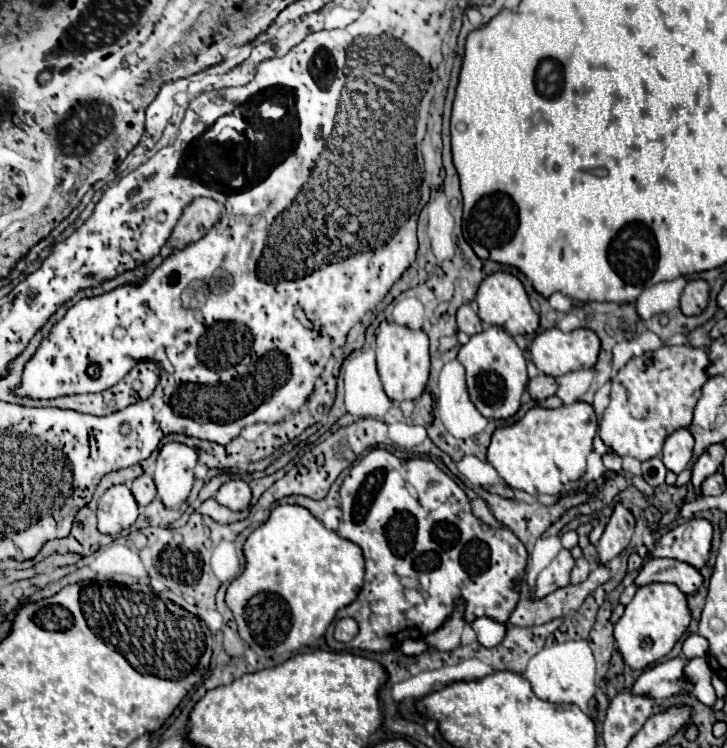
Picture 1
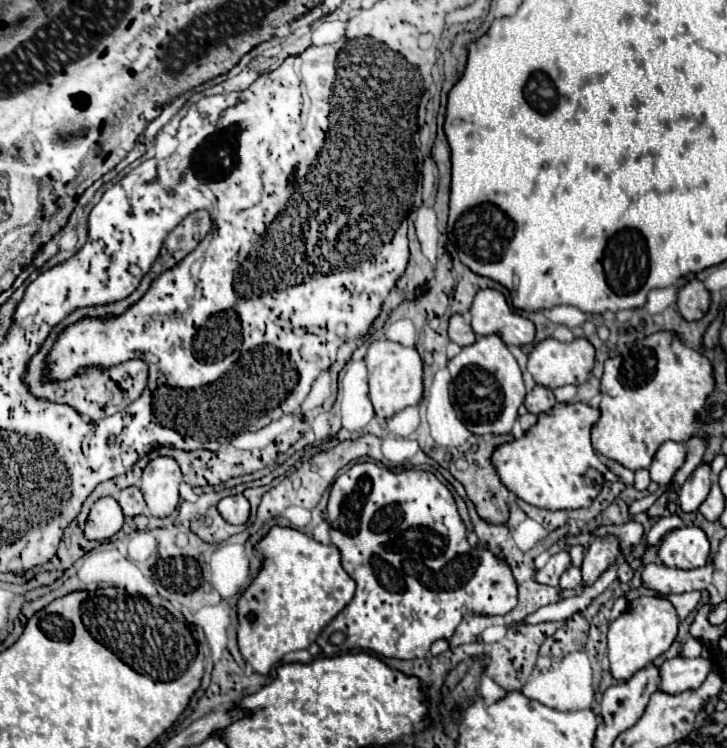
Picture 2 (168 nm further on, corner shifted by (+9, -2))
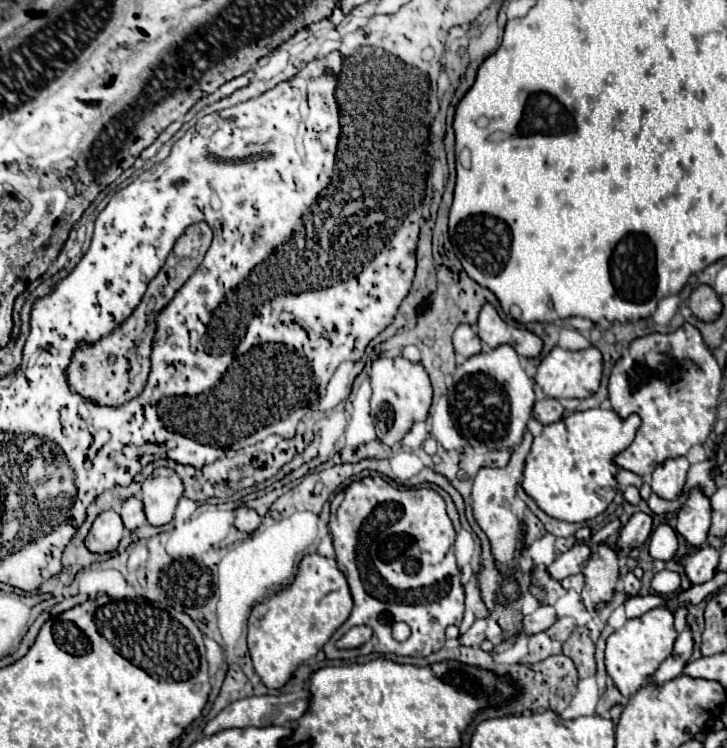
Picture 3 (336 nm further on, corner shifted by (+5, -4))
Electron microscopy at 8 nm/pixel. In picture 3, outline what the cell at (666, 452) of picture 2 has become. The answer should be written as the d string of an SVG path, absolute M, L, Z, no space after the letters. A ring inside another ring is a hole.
M684 456L666 460L652 472L652 492L664 500L674 500L678 492L684 488L688 468L690 462Z

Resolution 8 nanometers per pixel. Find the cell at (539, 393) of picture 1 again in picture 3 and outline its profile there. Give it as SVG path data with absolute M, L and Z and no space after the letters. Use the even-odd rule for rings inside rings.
M546 398L546 400L540 400L540 402L534 404L532 416L534 416L540 424L548 426L548 424L554 424L554 422L560 422L560 420L562 420L564 408L562 408L562 404L560 404L558 400Z

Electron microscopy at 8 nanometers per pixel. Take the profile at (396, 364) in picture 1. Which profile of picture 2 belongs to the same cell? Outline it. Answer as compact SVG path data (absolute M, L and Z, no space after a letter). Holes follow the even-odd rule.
M374 340L366 352L370 400L380 418L390 418L406 406L416 406L422 400L422 360L416 348L402 346L392 340Z

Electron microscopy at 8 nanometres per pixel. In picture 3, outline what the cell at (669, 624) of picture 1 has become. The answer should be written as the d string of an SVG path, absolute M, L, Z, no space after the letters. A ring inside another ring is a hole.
M652 608L640 618L628 620L606 642L606 672L614 680L622 696L632 696L644 682L654 676L658 666L670 656L678 632L674 630L674 616L668 608Z

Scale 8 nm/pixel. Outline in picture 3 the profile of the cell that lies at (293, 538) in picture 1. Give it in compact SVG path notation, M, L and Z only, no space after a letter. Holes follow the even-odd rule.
M318 554L304 556L296 580L264 604L254 606L248 618L248 648L256 674L268 688L282 688L302 662L322 650L330 636L346 622L350 610L350 590L336 560Z

